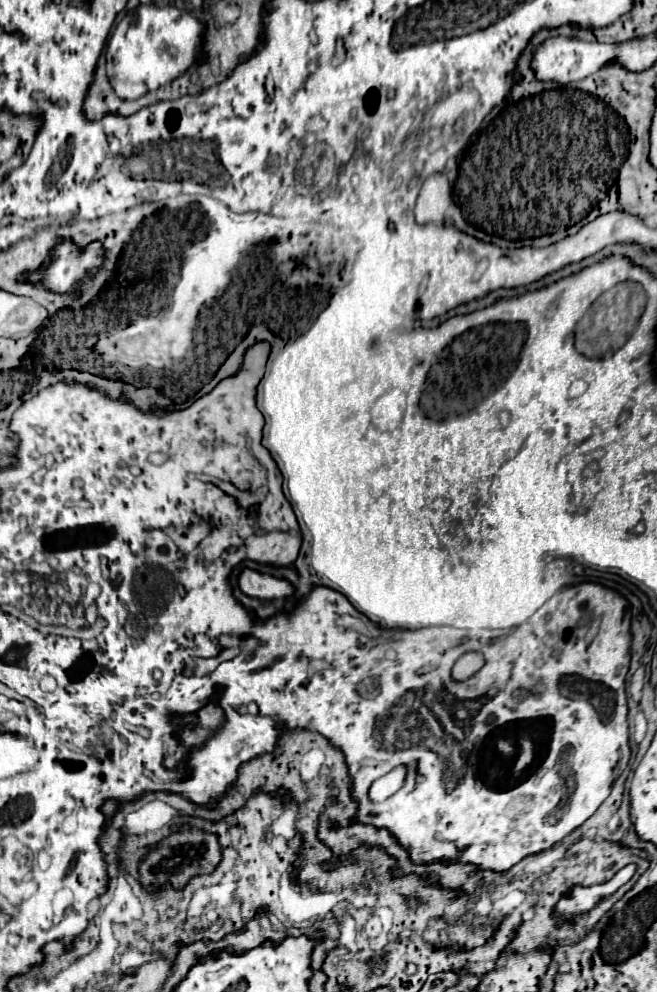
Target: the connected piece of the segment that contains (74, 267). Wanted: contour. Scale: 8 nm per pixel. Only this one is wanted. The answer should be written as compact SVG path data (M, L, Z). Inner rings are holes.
M64 239L58 243L54 253L54 261L46 269L28 275L28 279L44 281L46 287L56 293L78 287L84 275L96 271L96 267L100 265L100 255L104 255L104 251L100 251L100 243L92 243L86 251L78 251L72 243Z

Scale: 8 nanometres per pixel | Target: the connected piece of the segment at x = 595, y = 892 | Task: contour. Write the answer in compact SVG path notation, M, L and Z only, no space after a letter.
M628 865L628 867L620 869L604 885L596 885L596 887L574 887L572 897L564 897L564 899L558 901L558 905L556 905L558 919L572 917L572 915L578 915L578 913L584 913L584 911L592 909L604 895L612 895L618 887L622 887L634 875L634 871L636 871L636 867Z

